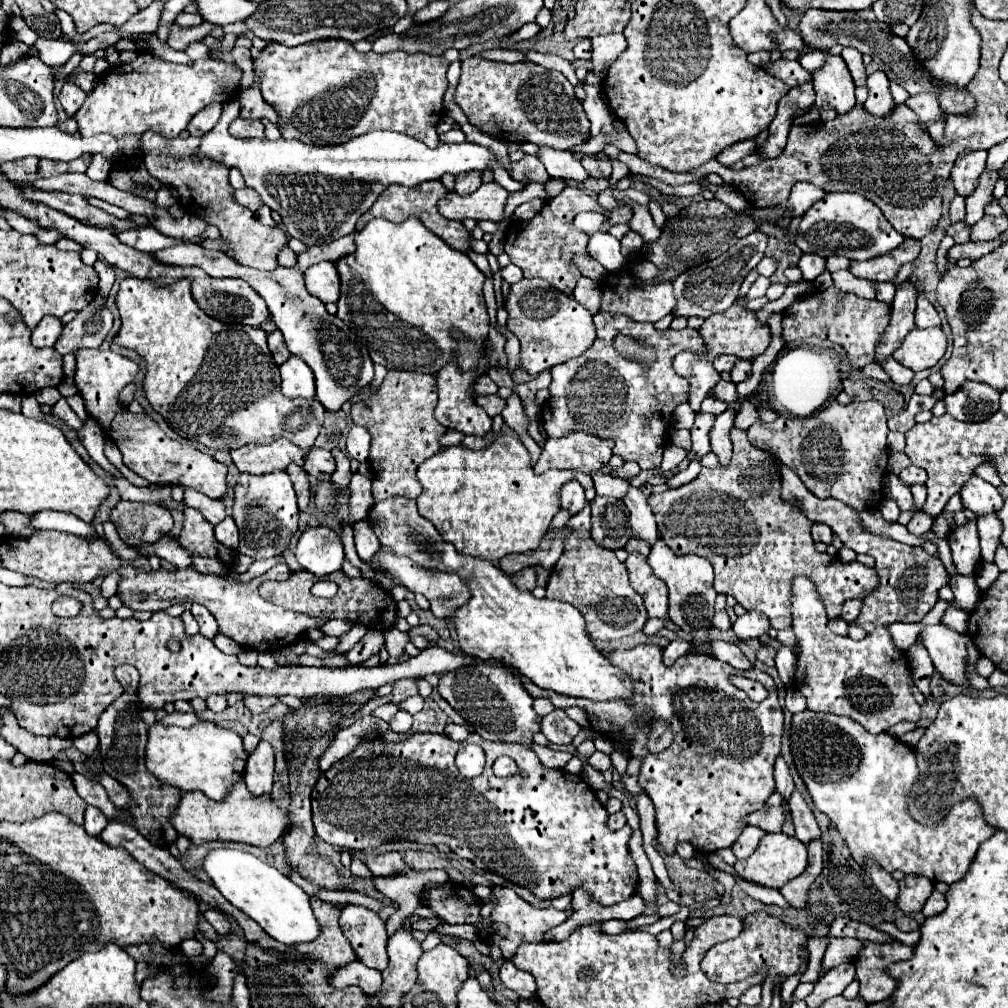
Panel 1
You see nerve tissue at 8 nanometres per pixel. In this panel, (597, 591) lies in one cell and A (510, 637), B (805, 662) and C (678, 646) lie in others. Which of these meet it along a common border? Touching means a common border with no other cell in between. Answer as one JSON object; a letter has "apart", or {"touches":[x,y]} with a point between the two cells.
{"A":{"touches":[578,611]},"B":"apart","C":"apart"}

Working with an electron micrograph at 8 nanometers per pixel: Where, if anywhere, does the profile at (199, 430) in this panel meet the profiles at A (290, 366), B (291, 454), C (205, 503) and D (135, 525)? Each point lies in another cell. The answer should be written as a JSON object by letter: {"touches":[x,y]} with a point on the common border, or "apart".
{"A":{"touches":[284,394]},"B":{"touches":[269,441]},"C":"apart","D":"apart"}

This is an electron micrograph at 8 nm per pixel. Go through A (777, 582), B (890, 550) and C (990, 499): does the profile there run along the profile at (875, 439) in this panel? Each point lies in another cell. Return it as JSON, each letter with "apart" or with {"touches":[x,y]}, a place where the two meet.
{"A":{"touches":[762,447]},"B":{"touches":[814,493]},"C":"apart"}

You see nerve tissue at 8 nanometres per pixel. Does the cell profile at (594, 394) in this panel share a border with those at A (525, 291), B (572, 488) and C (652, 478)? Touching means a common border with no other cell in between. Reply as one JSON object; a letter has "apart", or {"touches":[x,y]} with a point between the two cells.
{"A":{"touches":[583,351]},"B":"apart","C":{"touches":[649,469]}}

